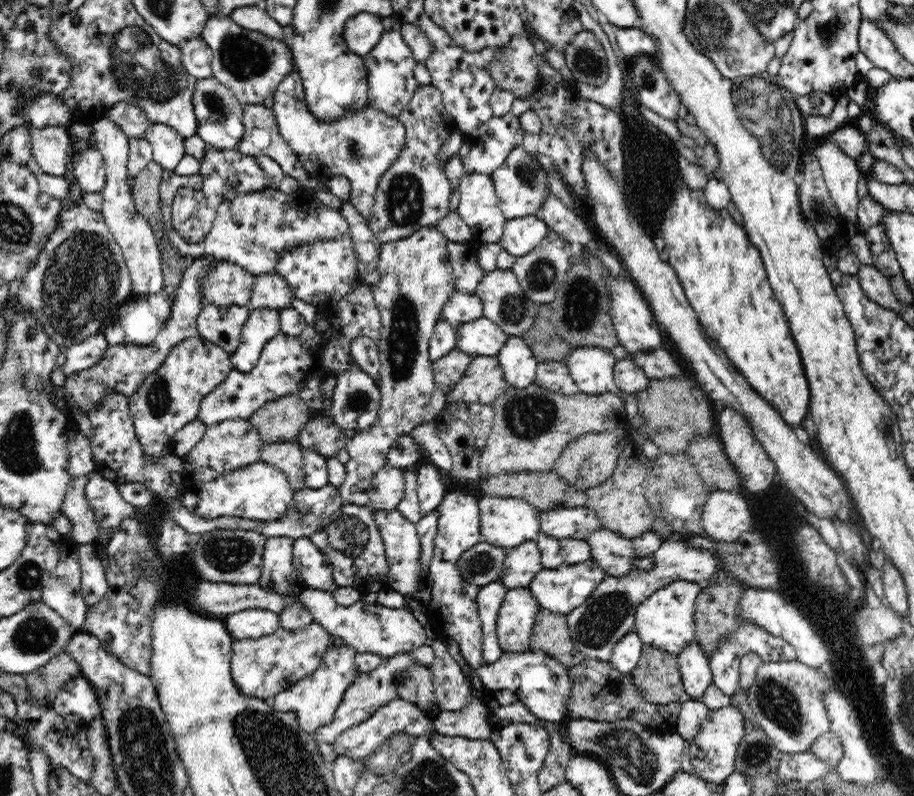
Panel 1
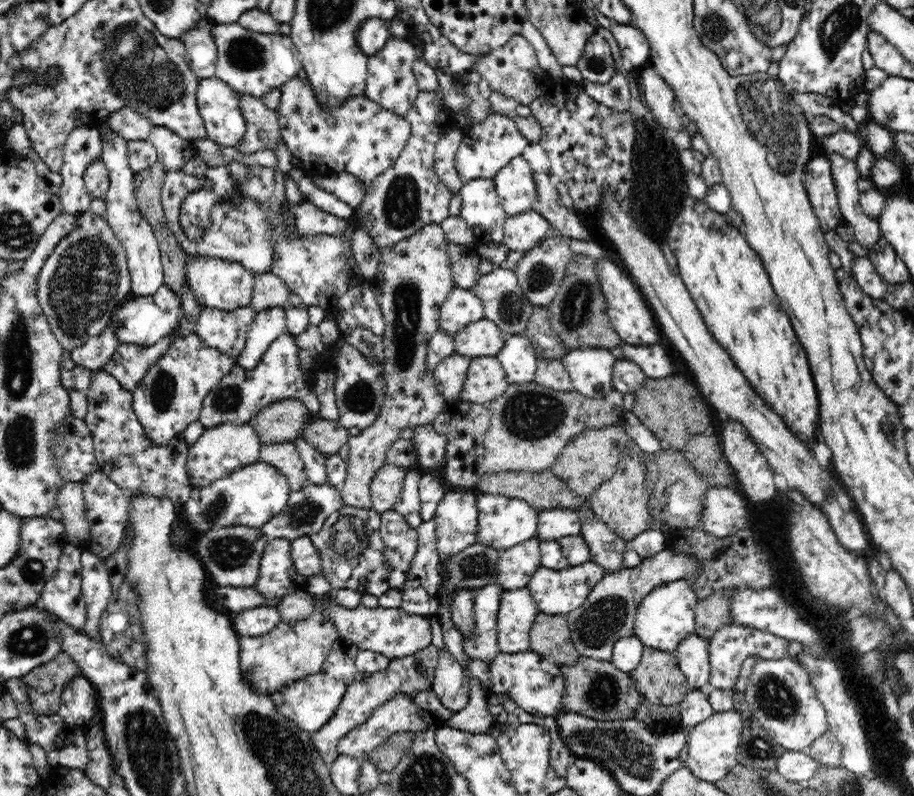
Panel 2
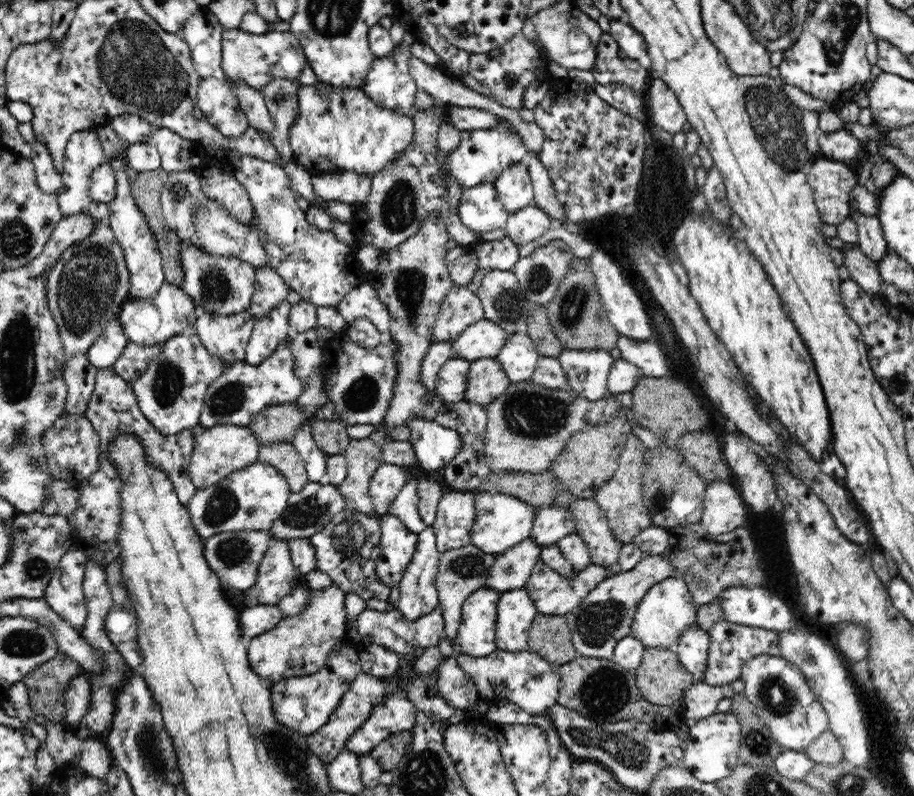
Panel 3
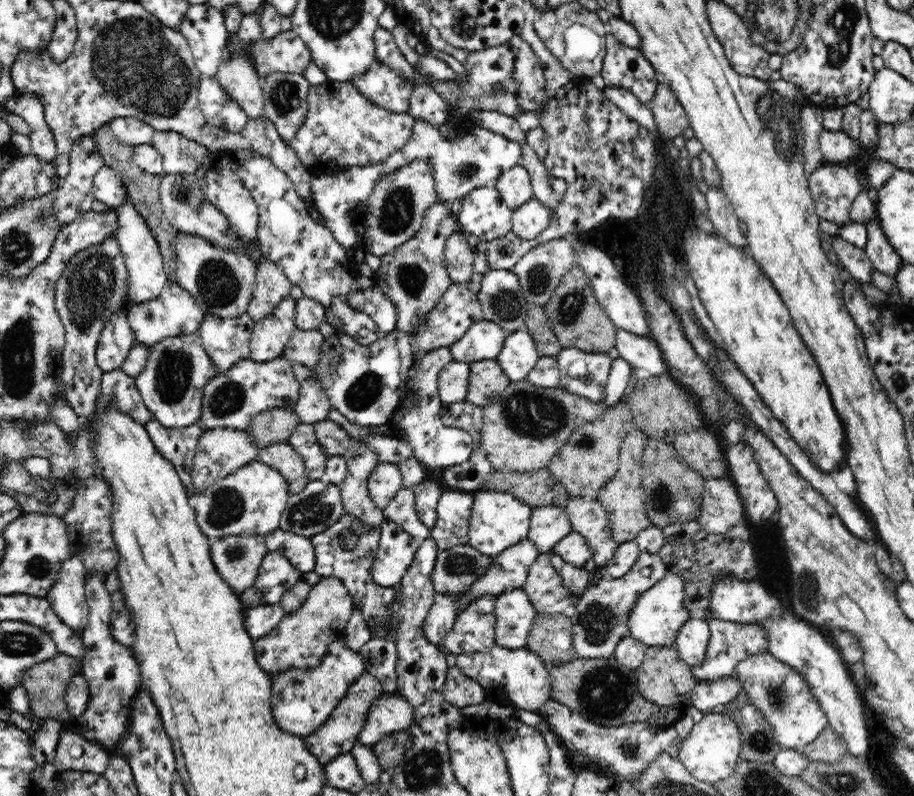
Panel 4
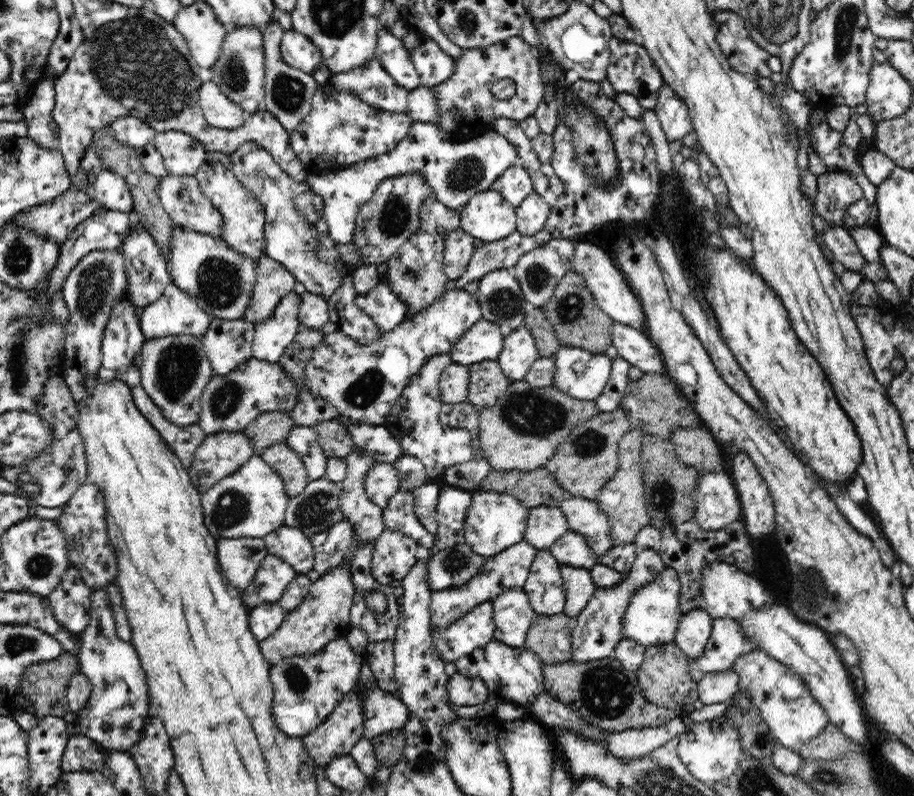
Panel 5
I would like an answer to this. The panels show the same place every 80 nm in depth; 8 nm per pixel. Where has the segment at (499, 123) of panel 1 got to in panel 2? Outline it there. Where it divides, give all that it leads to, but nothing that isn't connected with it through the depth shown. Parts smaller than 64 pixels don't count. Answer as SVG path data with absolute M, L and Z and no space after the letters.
M498 113L491 115L482 124L463 130L463 139L455 154L455 167L463 182L476 178L492 179L500 168L504 168L514 156L520 156L528 146L529 140L522 136L510 116Z

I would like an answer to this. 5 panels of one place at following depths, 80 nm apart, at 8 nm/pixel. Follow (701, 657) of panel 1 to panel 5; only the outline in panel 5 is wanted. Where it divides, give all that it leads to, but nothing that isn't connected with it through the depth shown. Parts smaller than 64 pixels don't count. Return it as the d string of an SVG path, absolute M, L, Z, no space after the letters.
M704 609L692 610L679 620L674 643L689 660L703 655L711 635L713 620Z

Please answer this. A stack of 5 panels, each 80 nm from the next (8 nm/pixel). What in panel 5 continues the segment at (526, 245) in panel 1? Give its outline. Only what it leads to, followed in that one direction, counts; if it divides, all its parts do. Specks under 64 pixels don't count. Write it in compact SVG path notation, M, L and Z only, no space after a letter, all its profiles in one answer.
M538 193L527 196L516 207L516 232L524 236L534 236L545 226L552 209Z

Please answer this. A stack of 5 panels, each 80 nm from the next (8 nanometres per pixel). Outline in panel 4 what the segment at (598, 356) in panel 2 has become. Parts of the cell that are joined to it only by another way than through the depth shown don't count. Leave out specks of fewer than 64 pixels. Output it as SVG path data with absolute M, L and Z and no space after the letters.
M564 348L556 357L562 387L591 402L603 401L607 379L613 364L607 353L590 353Z

